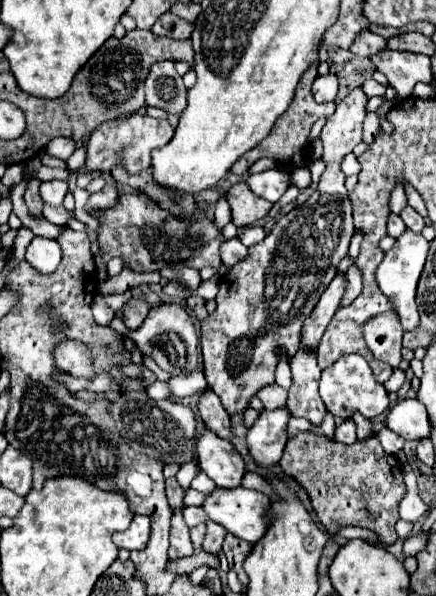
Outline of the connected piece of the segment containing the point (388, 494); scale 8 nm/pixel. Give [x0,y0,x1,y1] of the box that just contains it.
[280,432,406,546]

